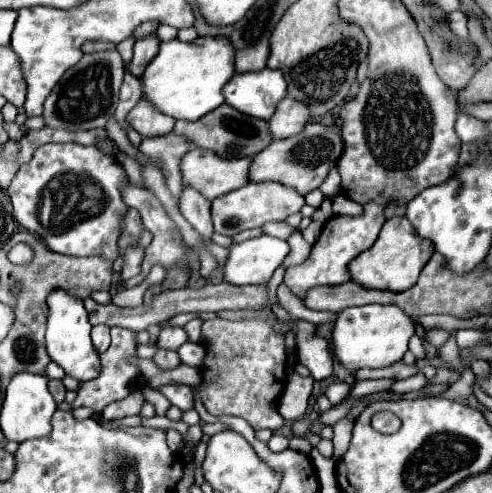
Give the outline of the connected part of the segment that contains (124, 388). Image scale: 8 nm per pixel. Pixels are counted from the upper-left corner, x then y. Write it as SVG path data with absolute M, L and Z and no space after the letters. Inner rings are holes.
M111 327L111 345L109 345L109 349L101 355L101 373L99 373L97 379L79 383L77 397L75 397L75 401L71 403L71 407L73 407L73 409L77 409L77 407L93 407L93 409L97 409L97 413L101 413L109 403L127 397L127 395L129 395L129 383L135 381L135 379L141 375L141 371L139 371L133 363L129 363L129 359L135 355L135 351L137 351L135 333L133 333L131 329Z

